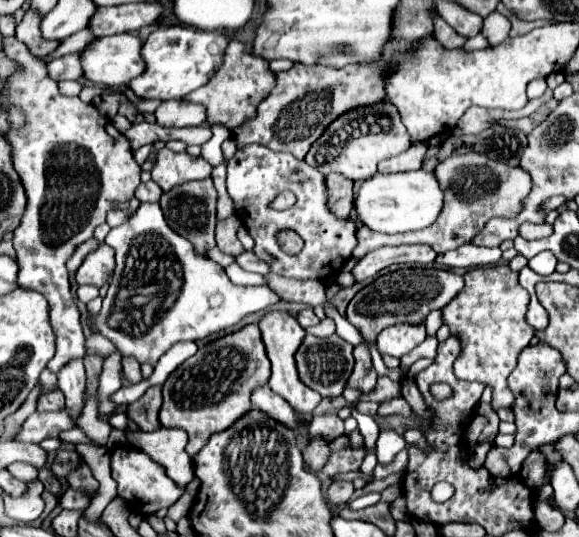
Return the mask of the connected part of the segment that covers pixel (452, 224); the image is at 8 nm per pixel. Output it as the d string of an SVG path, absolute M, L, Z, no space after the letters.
M479 152L449 156L447 160L437 164L435 176L437 176L439 186L445 194L443 210L441 210L437 222L425 230L409 232L405 236L377 234L377 232L371 232L369 228L361 226L361 230L357 232L357 246L353 250L353 258L363 258L367 252L381 248L381 246L399 246L399 244L427 244L437 254L445 254L447 250L455 250L463 244L469 244L471 238L483 230L483 226L489 218L515 216L521 208L521 200L531 190L531 178L525 170L495 162Z

